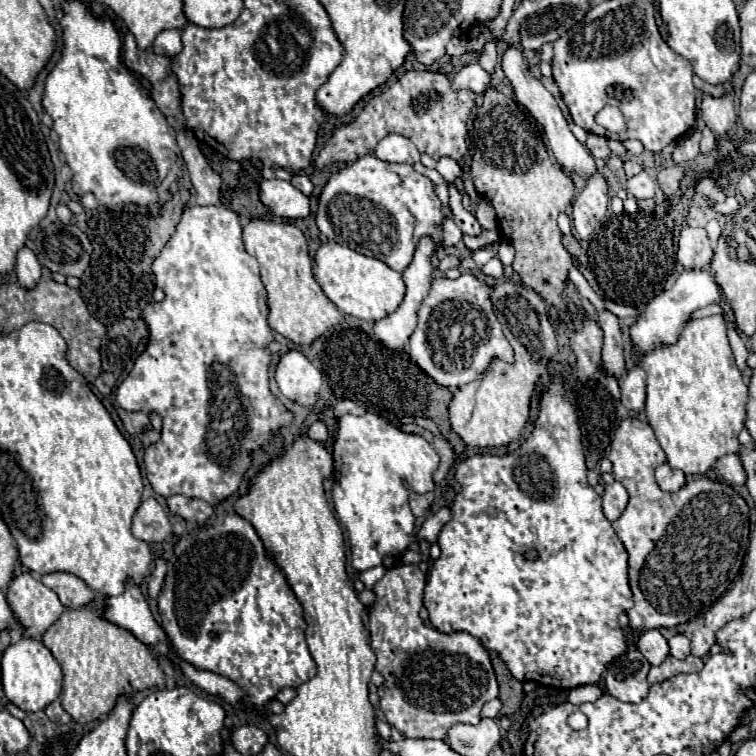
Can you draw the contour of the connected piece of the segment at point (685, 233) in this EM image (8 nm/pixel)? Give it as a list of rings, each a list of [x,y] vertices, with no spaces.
[[[684,228],[678,242],[678,262],[688,268],[708,268],[712,248],[704,228]]]

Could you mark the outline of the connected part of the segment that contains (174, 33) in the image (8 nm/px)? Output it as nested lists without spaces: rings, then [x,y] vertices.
[[[164,30],[160,32],[160,36],[156,36],[152,50],[156,54],[164,54],[164,56],[176,56],[182,50],[182,42],[180,42],[180,32],[178,30]]]

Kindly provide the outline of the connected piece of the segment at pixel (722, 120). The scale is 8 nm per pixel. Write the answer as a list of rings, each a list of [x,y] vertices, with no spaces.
[[[704,96],[702,106],[700,106],[700,116],[706,126],[718,136],[724,138],[732,132],[736,124],[736,108],[734,108],[734,96],[724,96],[724,98],[710,98]]]

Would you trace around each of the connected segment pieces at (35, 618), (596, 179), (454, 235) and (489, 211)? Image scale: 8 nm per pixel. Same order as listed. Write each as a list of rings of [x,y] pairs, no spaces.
[[[20,574],[10,582],[6,600],[28,638],[42,636],[64,612],[56,592],[32,574]]]
[[[596,174],[590,176],[586,180],[584,190],[580,192],[580,196],[574,200],[574,208],[572,208],[572,222],[574,222],[574,230],[578,232],[580,238],[590,238],[590,234],[594,232],[594,228],[604,220],[606,216],[606,208],[608,208],[608,180],[604,178],[604,174]]]
[[[444,220],[444,246],[456,246],[462,240],[462,230],[454,220]]]
[[[480,200],[476,206],[476,220],[482,228],[496,228],[496,212],[488,200]]]

